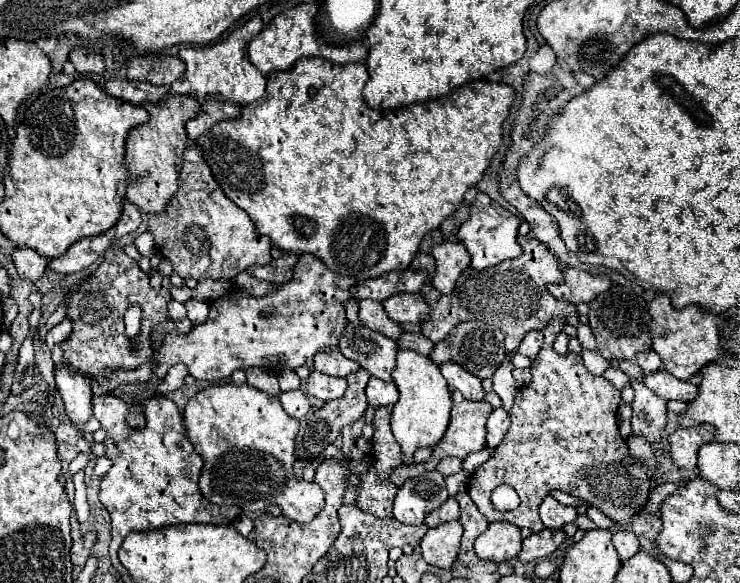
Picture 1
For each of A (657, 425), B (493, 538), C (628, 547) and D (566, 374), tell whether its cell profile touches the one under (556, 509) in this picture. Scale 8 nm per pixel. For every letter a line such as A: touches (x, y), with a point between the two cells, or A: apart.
A: apart
B: apart
C: apart
D: touches (538, 512)

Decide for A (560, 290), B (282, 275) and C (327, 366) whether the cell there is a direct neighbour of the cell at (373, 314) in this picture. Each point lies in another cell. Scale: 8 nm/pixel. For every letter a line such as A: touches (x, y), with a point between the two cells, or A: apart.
A: apart
B: apart
C: apart

